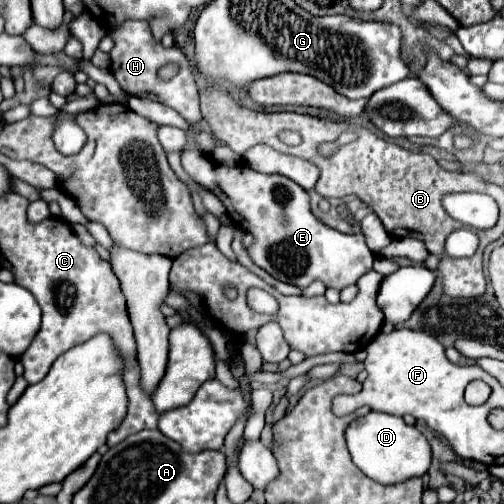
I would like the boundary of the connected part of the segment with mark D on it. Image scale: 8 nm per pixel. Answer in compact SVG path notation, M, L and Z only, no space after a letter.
M369 412L367 416L353 420L347 426L345 436L355 466L379 484L399 484L401 480L421 478L431 466L429 442L415 426L407 426L399 416Z

